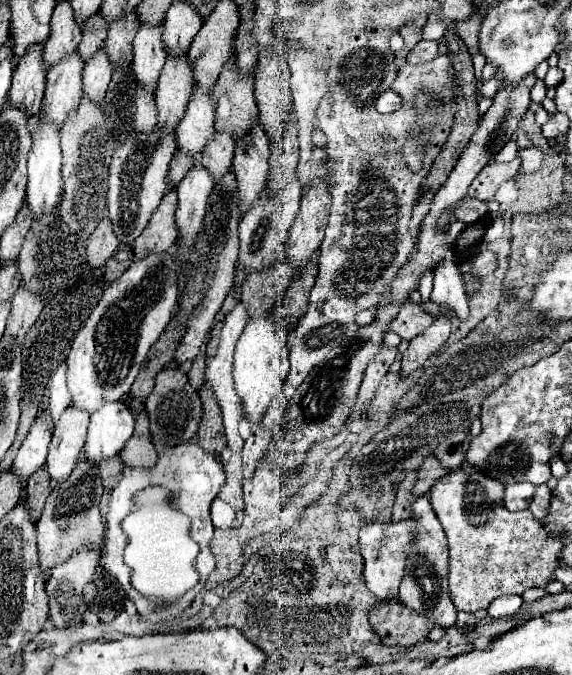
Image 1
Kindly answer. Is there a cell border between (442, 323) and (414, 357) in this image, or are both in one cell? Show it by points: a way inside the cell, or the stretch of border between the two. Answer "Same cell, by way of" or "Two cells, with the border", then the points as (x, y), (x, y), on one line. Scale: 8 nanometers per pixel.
Same cell, by way of (417, 346)

